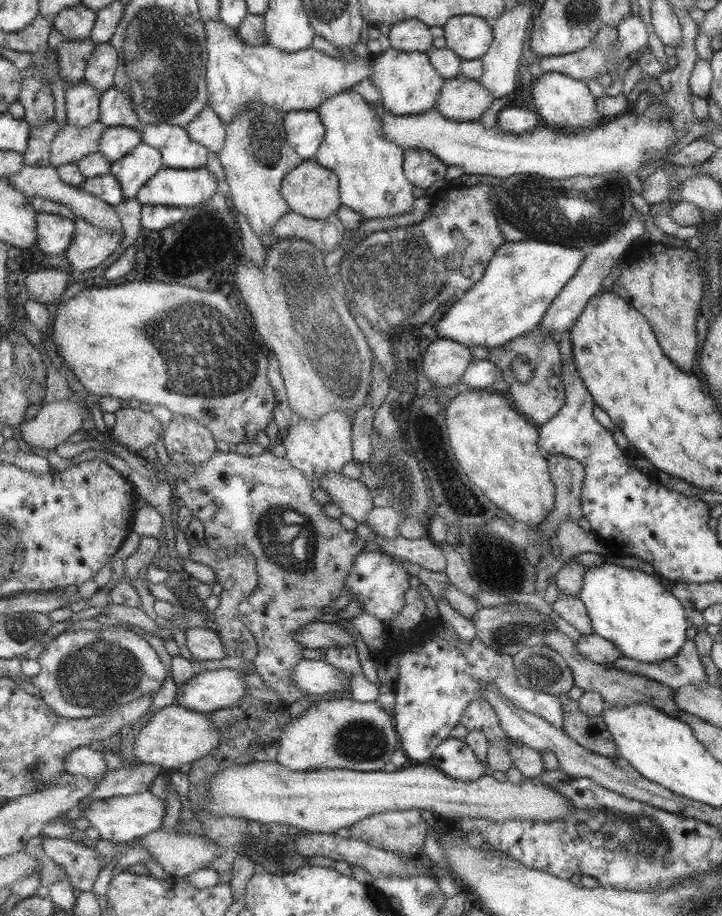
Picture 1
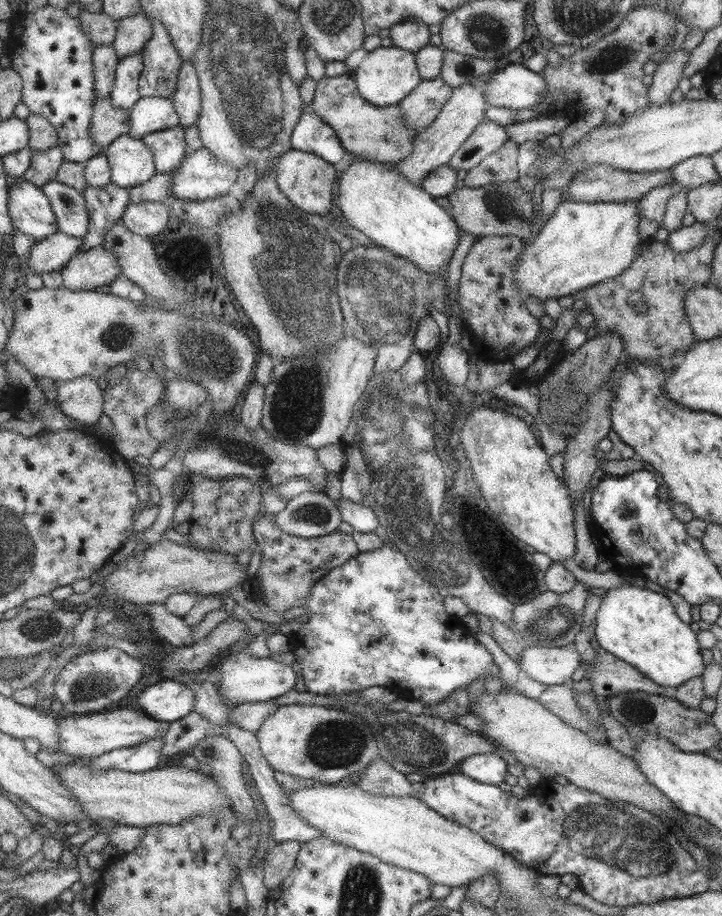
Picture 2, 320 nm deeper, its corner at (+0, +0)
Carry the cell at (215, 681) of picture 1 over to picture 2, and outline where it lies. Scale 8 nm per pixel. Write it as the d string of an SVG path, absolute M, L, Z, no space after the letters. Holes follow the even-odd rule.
M166 680L147 687L138 696L137 708L155 720L172 723L193 712L195 702L191 687Z

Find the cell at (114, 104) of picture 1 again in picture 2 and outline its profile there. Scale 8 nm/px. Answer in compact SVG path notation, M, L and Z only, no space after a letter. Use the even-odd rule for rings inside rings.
M143 53L122 58L118 66L115 90L110 94L114 105L120 109L132 109L141 100L140 78L146 66Z

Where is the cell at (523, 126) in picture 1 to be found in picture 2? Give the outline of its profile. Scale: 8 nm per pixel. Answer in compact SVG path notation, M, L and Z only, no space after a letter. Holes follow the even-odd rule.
M484 119L471 132L471 135L452 154L448 161L451 169L469 171L479 165L483 158L495 153L508 141L505 128Z

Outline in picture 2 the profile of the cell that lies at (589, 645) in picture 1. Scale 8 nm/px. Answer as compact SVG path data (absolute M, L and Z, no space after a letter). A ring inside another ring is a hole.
M572 645L565 647L524 646L519 656L519 670L525 673L528 682L537 681L544 685L563 685L570 682L570 677L581 664L580 657Z

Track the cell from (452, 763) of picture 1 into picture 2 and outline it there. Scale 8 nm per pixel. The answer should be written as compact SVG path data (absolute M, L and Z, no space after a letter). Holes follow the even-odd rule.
M475 754L467 757L463 759L459 770L459 773L477 782L490 783L495 786L504 782L508 773L506 762L503 762L503 759L497 754Z

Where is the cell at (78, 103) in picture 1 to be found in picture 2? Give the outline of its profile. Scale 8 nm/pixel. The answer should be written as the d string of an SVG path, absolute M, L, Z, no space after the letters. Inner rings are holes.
M99 45L94 52L96 100L109 97L115 90L120 56L113 45Z

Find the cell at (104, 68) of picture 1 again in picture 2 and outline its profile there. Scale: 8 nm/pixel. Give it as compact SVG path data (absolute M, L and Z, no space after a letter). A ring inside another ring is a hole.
M141 10L133 16L120 20L118 35L113 46L122 60L126 56L141 53L153 35L152 20L147 16L147 13Z

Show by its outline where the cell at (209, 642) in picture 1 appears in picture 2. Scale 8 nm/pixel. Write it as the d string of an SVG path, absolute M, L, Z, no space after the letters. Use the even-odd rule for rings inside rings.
M150 604L141 608L151 619L153 632L166 645L173 648L194 645L192 627L187 626L179 615L171 614L166 605Z

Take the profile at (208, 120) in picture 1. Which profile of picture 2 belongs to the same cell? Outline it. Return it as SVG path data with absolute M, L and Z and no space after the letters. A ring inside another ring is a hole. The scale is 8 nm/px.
M191 61L181 63L177 90L172 96L175 108L182 118L183 127L197 124L202 105L202 94L197 69Z

